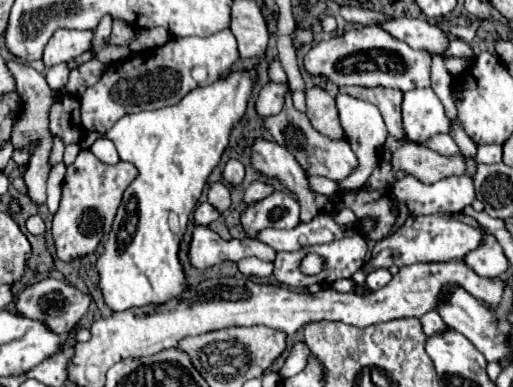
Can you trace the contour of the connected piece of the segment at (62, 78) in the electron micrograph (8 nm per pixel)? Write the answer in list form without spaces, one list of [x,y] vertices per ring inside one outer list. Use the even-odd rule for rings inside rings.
[[[58,64],[58,66],[52,66],[46,70],[46,82],[48,86],[54,90],[54,92],[60,92],[64,86],[66,86],[66,80],[68,80],[68,66],[66,64]]]

